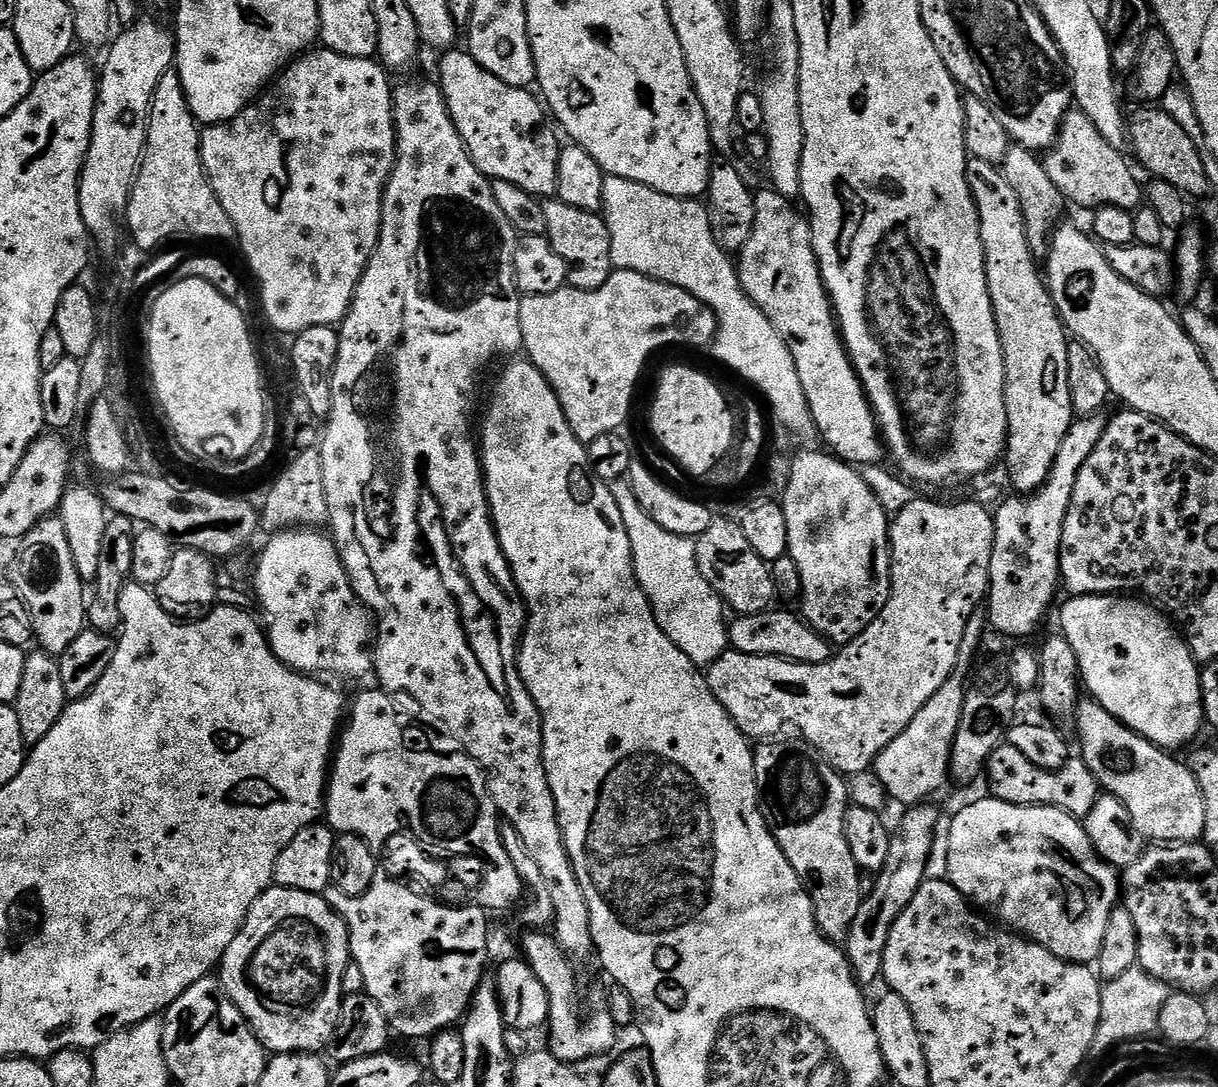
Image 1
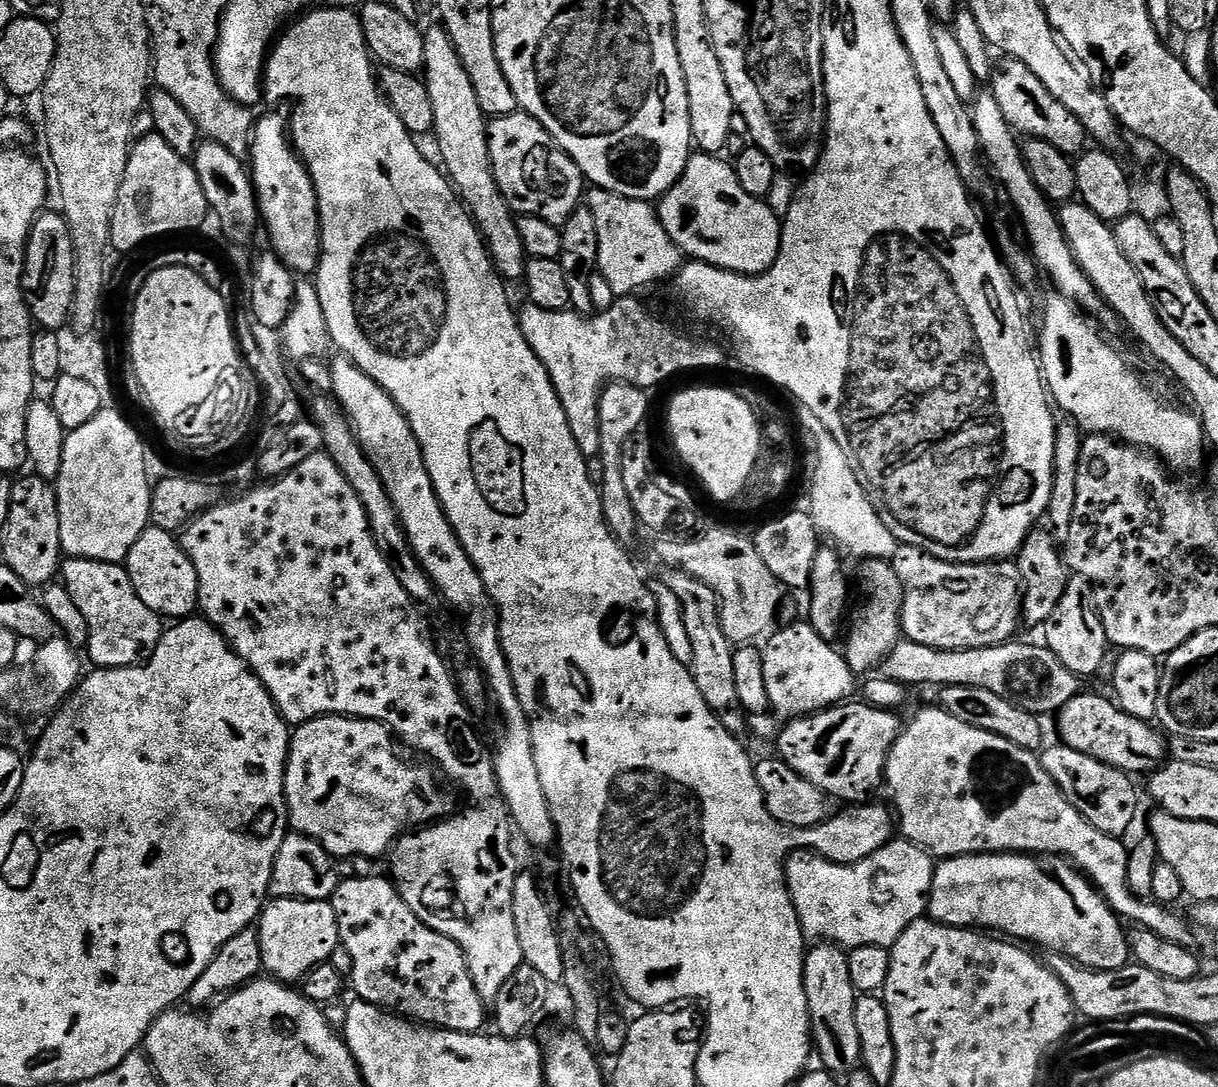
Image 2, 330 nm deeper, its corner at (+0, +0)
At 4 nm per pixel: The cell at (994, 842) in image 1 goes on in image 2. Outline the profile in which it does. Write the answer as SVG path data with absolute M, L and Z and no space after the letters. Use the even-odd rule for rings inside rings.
M976 852L973 856L950 856L941 859L935 865L933 874L932 889L929 892L927 915L931 919L937 920L940 924L949 924L955 928L971 928L973 930L987 930L992 934L1003 934L1016 942L1027 942L1029 945L1041 944L1044 948L1049 948L1049 953L1057 956L1066 956L1079 964L1082 968L1092 968L1095 972L1105 972L1106 970L1118 970L1129 963L1130 949L1128 947L1128 932L1122 923L1121 917L1113 912L1110 905L1104 901L1102 894L1094 887L1088 877L1073 866L1069 861L1047 854L1025 854L1022 852Z

